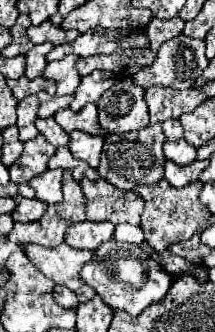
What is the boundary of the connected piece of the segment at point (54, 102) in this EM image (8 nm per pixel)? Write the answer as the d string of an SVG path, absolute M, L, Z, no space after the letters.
M41 91L41 93L37 93L37 97L39 97L39 117L53 117L55 115L55 111L59 111L59 109L65 109L65 107L69 107L71 105L71 95L67 95L67 97L59 97L59 95L49 95L47 91Z

